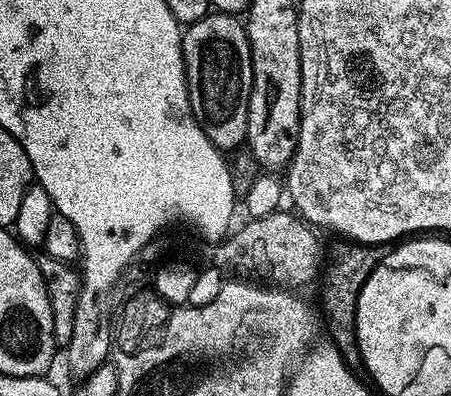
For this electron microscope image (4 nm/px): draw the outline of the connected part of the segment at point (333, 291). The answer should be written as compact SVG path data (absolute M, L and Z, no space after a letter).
M336 241L326 255L326 262L322 267L322 280L324 284L320 287L320 305L324 309L324 315L328 318L328 331L332 346L338 349L338 353L346 361L346 365L352 374L363 376L365 374L364 362L362 361L362 349L358 345L356 336L356 318L358 317L358 293L362 285L366 285L366 277L374 273L374 269L383 261L386 254L385 248L380 245L369 245L366 243L354 243L351 241Z

